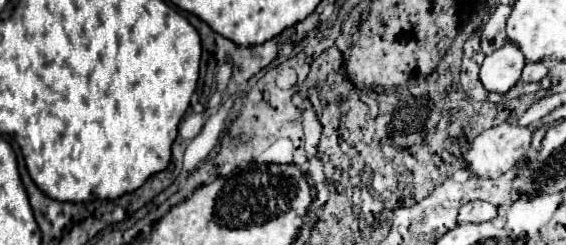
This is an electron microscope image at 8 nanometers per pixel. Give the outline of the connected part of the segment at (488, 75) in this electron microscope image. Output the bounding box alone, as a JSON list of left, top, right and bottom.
[479,42,525,94]

